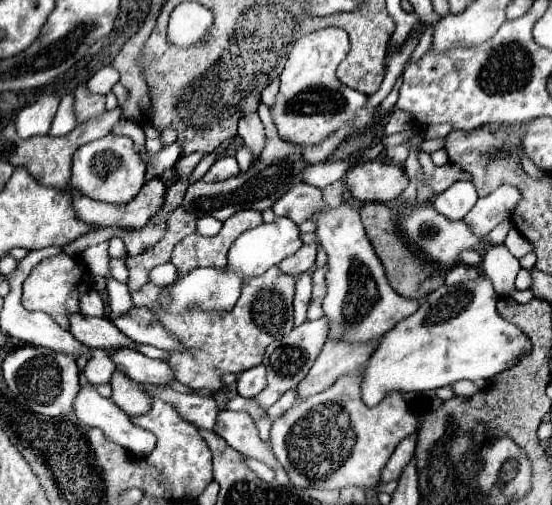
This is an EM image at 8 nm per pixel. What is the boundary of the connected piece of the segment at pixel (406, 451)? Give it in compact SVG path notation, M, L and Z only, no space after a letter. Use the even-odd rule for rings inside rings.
M406 437L404 441L400 441L400 445L398 445L396 451L394 451L394 455L388 459L386 467L382 469L382 481L384 481L384 483L386 483L386 481L396 481L396 479L400 477L402 469L404 469L404 467L412 461L412 457L414 457L414 447L416 447L416 443L414 443L412 437Z

